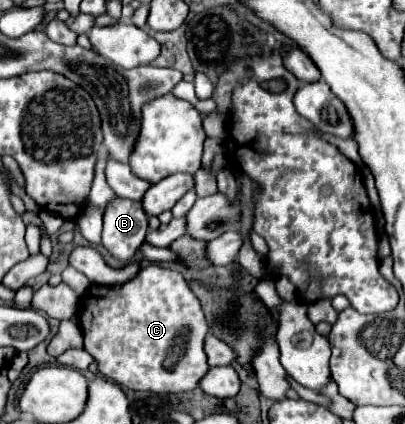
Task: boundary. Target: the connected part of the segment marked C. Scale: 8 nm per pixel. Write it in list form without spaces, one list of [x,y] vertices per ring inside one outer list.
[[[152,263],[122,285],[92,283],[80,297],[78,319],[84,335],[84,349],[96,359],[98,371],[122,387],[154,393],[184,393],[194,389],[210,369],[204,353],[204,337],[208,333],[204,311],[184,275],[174,269]]]

